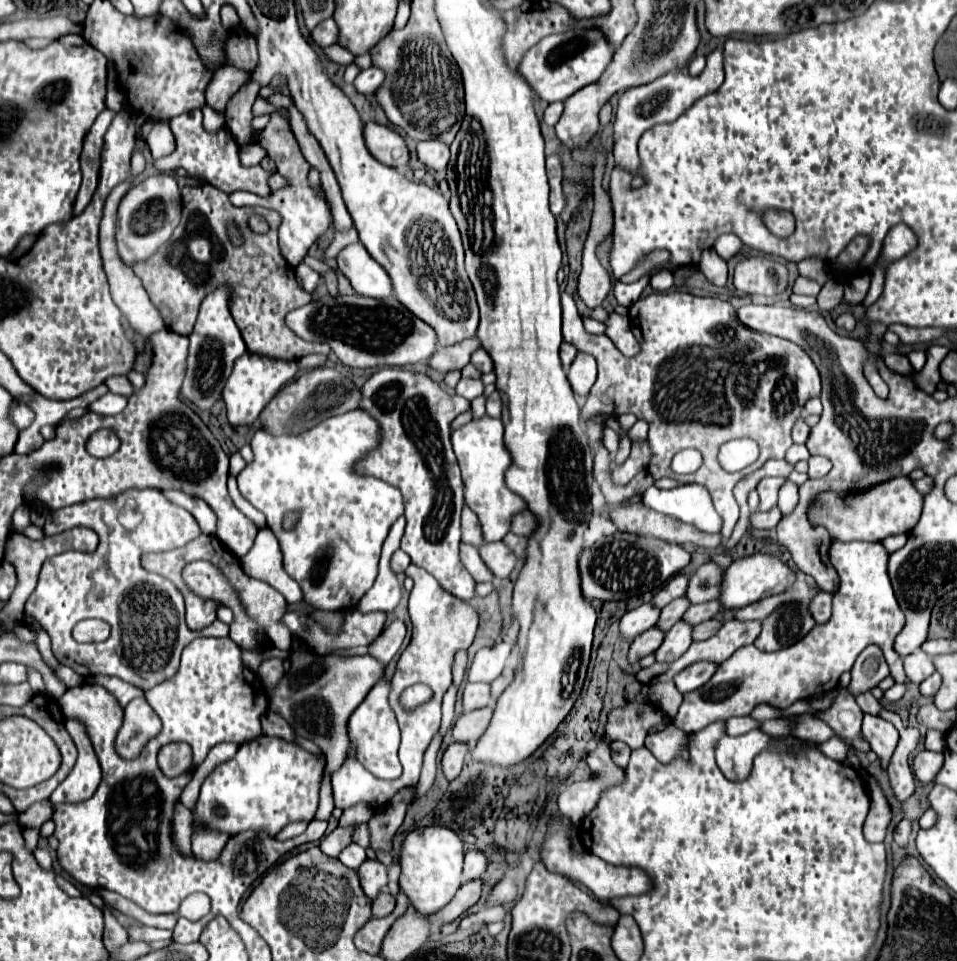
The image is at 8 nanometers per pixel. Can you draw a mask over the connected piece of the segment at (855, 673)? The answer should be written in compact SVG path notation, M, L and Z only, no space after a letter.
M867 646L851 668L851 684L847 686L851 696L859 696L869 688L875 688L889 674L885 656L879 646Z

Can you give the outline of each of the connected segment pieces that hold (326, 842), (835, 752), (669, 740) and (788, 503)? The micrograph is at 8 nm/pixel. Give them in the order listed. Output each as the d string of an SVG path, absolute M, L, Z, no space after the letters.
M337 828L319 842L319 850L331 858L337 858L339 852L351 844L353 828Z
M833 738L829 742L823 742L821 746L817 746L817 750L821 750L827 758L837 760L837 762L843 762L845 756L847 756L847 746L841 740L837 740L837 738Z
M667 726L661 732L649 734L645 742L649 742L649 750L659 762L669 762L675 756L683 756L683 758L689 756L689 752L685 748L687 734L679 732L679 728L675 728L675 726Z
M787 480L779 490L779 508L783 514L789 514L795 508L795 504L797 504L797 486L791 480Z

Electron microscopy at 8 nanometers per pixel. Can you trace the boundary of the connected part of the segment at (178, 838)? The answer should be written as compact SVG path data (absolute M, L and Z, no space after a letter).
M177 802L173 816L173 840L183 854L191 852L191 834L193 834L193 814Z

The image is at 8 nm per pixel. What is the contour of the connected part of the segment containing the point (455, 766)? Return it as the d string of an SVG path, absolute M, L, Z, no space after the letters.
M453 742L449 744L449 748L445 750L443 754L443 772L447 776L447 780L455 780L463 768L463 762L465 762L465 756L469 752L469 746L463 744L463 742Z

